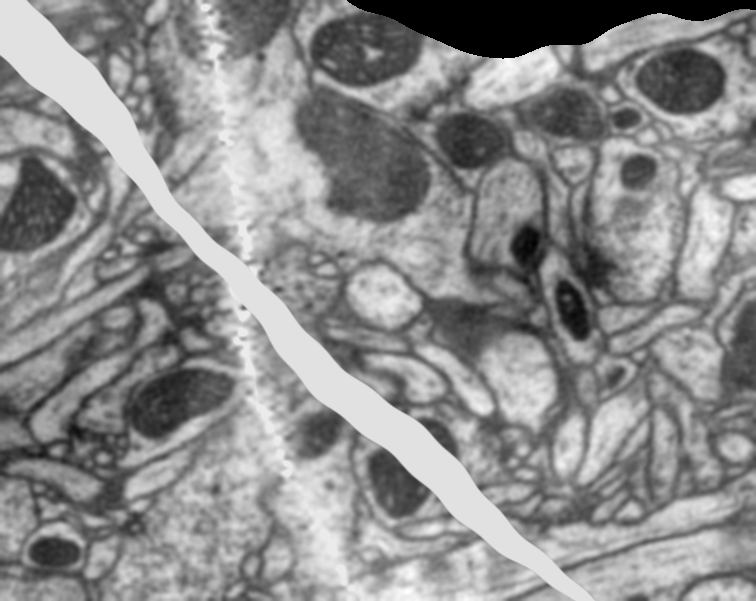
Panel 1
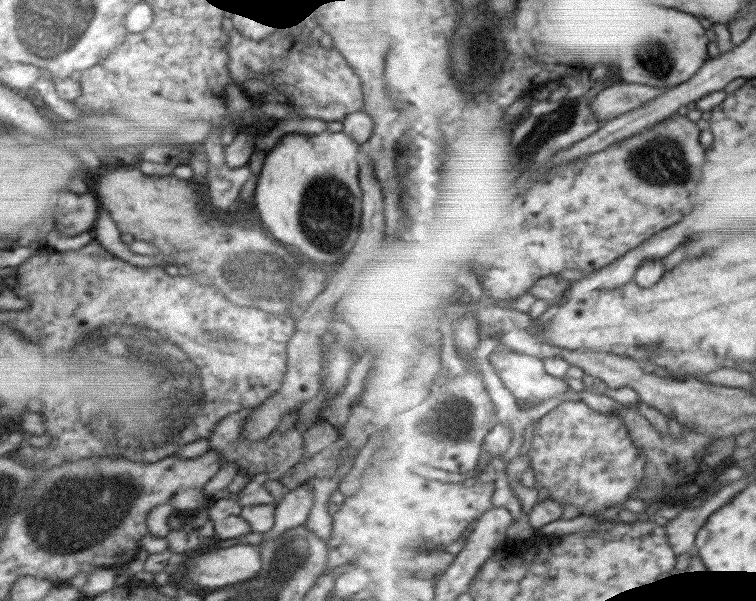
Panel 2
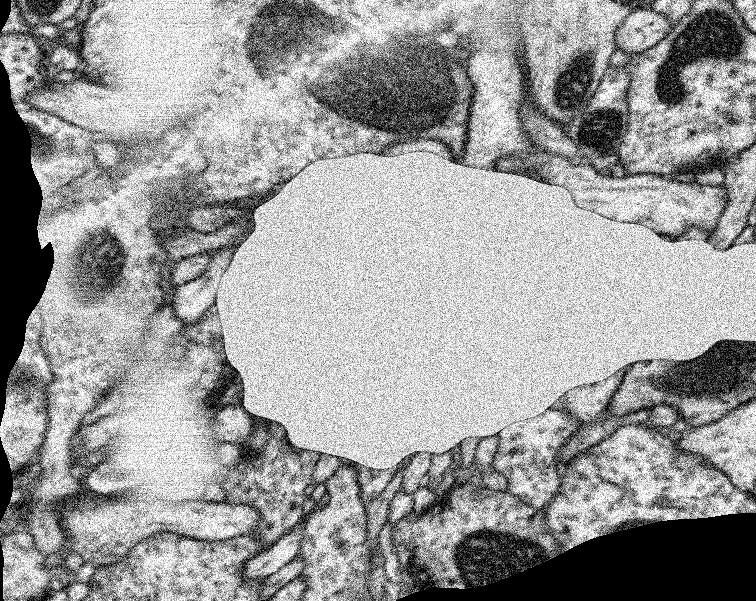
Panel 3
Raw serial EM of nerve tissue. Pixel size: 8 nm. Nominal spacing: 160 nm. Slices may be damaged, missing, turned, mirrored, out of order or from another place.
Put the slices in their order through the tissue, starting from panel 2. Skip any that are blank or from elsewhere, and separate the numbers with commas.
2, 3, 1

